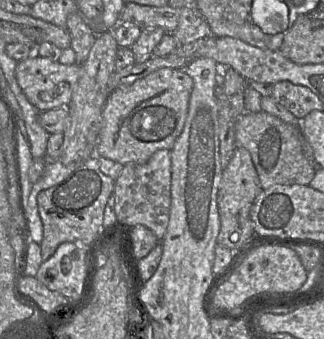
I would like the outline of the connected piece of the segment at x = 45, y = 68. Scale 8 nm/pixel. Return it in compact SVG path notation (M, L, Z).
M34 53L17 63L16 78L27 99L40 111L46 111L67 108L80 70L77 63L64 65Z

